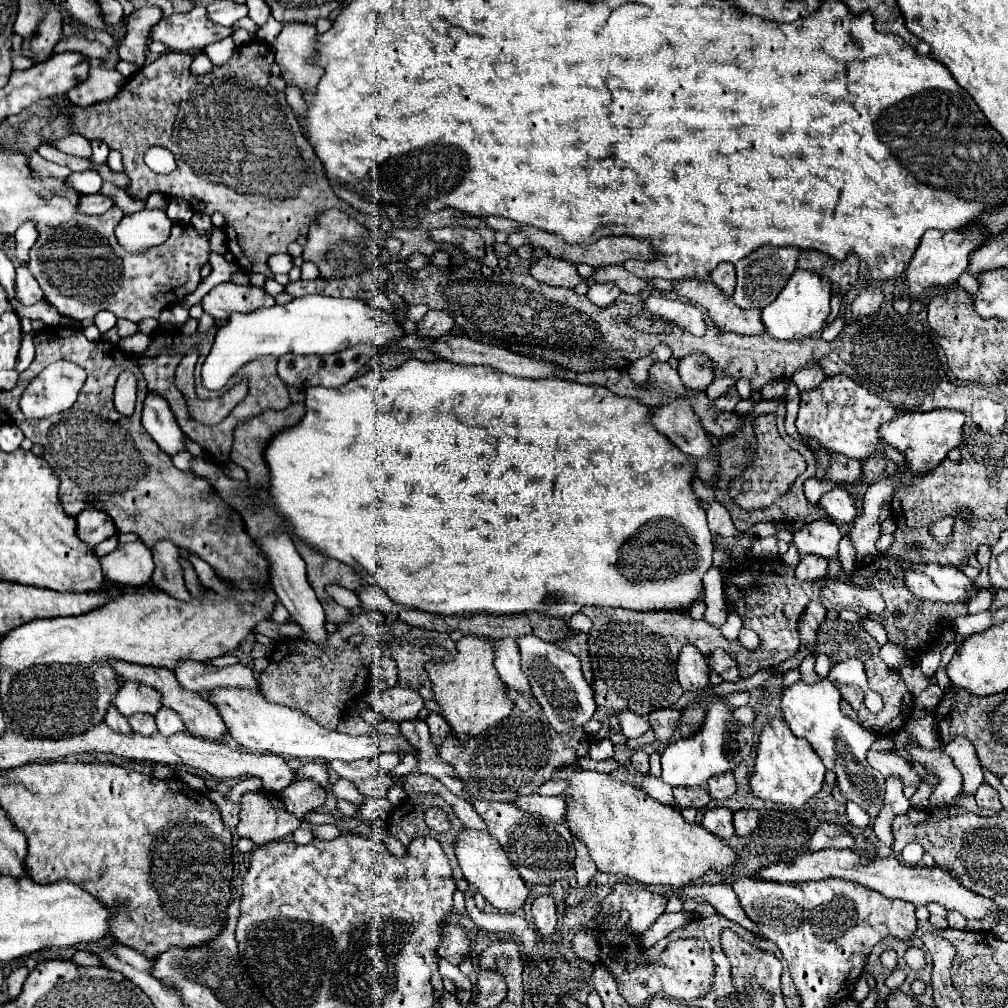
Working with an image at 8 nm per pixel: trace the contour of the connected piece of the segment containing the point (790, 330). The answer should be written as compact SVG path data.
M795 270L787 286L781 290L775 302L763 308L763 324L769 336L775 340L801 340L819 332L825 326L829 316L831 302L831 284L825 276L819 276L811 270Z

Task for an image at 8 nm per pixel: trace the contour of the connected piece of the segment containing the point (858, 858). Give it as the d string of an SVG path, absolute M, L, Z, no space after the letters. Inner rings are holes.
M825 848L821 852L805 852L805 854L799 854L795 858L791 858L789 862L775 862L775 864L769 864L761 870L757 870L753 874L753 878L757 880L771 880L771 882L787 882L787 884L799 884L799 882L809 882L809 880L823 880L823 878L843 878L843 880L851 880L851 882L857 882L857 884L863 884L871 890L877 890L881 892L883 896L887 898L899 898L899 900L905 900L905 902L911 902L915 906L923 906L923 904L929 904L929 902L937 902L941 906L945 906L947 910L955 910L955 912L961 912L967 920L981 920L985 914L989 912L1001 912L993 900L985 900L983 896L977 896L973 892L969 892L967 888L963 888L959 882L951 880L951 876L941 870L937 864L927 868L927 866L907 866L903 862L899 862L895 856L881 856L877 860L867 860L863 854L855 852L855 850L837 850L837 848Z

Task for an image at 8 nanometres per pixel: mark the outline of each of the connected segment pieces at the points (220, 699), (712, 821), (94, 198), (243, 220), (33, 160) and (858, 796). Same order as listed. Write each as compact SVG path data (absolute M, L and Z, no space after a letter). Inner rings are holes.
M213 688L207 696L207 702L211 702L217 712L221 714L227 734L249 752L271 752L287 758L301 758L301 760L359 760L359 758L373 758L377 756L377 748L371 738L367 736L349 736L343 732L331 732L323 726L319 726L313 718L307 714L273 704L265 700L259 692L247 690L247 688Z
M707 808L701 826L705 826L711 834L715 834L719 838L731 838L731 836L735 836L731 816L733 816L733 812L729 808Z
M91 194L91 196L81 196L77 210L83 214L105 214L111 206L115 206L115 200L111 200L109 196Z
M255 40L239 46L231 60L223 66L213 66L211 72L203 76L191 74L193 54L189 52L165 52L155 62L139 68L123 86L123 90L105 102L99 102L91 108L77 108L71 102L63 104L71 112L69 128L85 136L87 140L107 140L111 150L123 154L125 174L131 178L129 194L139 200L145 200L151 192L163 192L165 196L181 196L191 202L195 212L213 214L221 212L225 216L225 234L227 246L235 256L235 262L243 272L261 272L267 278L273 278L267 258L279 252L287 252L287 246L309 232L311 222L327 208L337 208L355 218L359 224L365 224L369 216L357 212L349 204L337 198L331 190L319 158L315 156L311 144L303 136L303 130L285 100L285 92L279 92L269 82L269 68L275 56L269 44ZM151 144L165 146L173 150L177 160L177 170L173 174L153 174L145 162L143 154Z
M32 154L29 160L30 168L33 168L33 174L35 176L53 176L53 178L59 178L59 180L65 180L71 172L67 168L61 168L53 162L47 162L44 158L41 158L39 154Z
M823 678L817 684L805 684L801 680L781 688L779 696L781 696L781 714L783 720L789 724L791 732L799 738L805 738L819 754L825 768L837 774L837 786L843 792L843 796L851 802L857 802L871 818L875 818L883 806L885 778L875 768L869 766L869 762L865 760L865 752L871 748L877 736L869 734L855 720L841 714L839 710L841 694L833 680Z

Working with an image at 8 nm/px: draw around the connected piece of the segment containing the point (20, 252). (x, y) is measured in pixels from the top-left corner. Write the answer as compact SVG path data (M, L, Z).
M23 222L15 232L15 258L19 266L29 264L29 250L37 242L37 226L33 222Z

